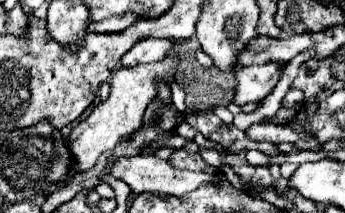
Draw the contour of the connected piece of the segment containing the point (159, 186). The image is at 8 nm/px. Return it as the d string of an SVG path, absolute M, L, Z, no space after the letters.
M131 156L131 158L113 158L111 160L111 174L129 184L129 188L137 194L151 192L157 196L181 196L191 190L197 190L205 182L217 182L217 176L211 174L195 174L177 170L171 166L169 160L161 160L157 156Z

